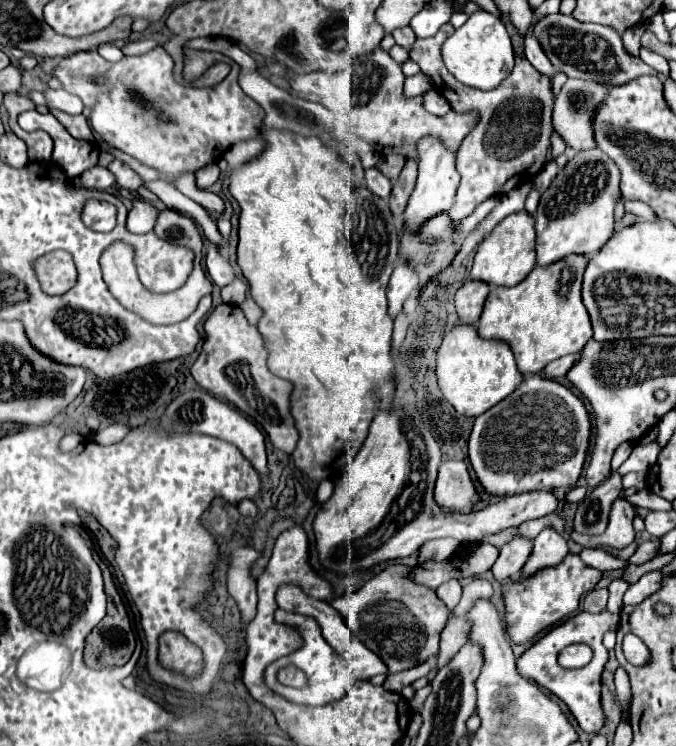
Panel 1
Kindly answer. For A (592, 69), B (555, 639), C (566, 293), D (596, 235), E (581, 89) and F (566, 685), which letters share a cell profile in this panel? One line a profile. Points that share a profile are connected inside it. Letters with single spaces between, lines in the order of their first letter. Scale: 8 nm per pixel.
A
B F
C
D
E

